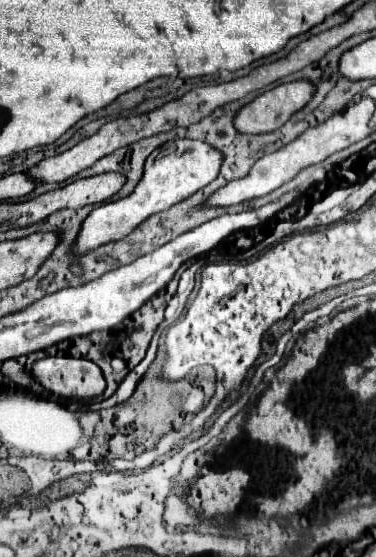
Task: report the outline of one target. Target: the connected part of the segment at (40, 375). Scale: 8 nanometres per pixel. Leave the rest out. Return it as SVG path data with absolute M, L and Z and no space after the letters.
M42 358L34 364L32 374L54 396L92 398L104 392L104 376L100 368L84 358Z

